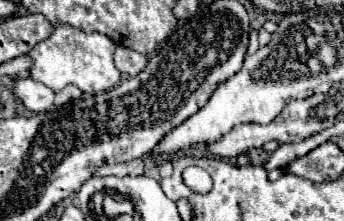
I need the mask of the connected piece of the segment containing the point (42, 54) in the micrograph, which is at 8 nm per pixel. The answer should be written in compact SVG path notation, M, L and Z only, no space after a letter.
M55 26L51 36L39 42L27 56L33 58L31 78L49 86L53 92L61 92L65 86L75 84L87 94L111 90L119 84L121 72L113 64L113 52L117 44L99 32L85 34L73 26Z

